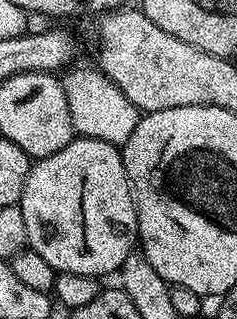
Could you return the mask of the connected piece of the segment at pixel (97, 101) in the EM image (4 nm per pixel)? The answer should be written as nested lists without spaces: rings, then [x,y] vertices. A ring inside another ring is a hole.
[[[70,68],[64,74],[66,77],[63,77],[74,134],[99,139],[103,143],[111,143],[118,147],[124,145],[127,139],[131,139],[131,131],[135,131],[139,111],[133,106],[131,99],[127,99],[127,95],[123,95],[123,91],[119,91],[119,87],[115,87],[115,83],[111,83],[111,79],[104,73],[96,68],[77,68]]]

